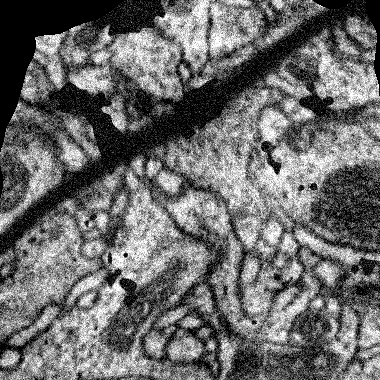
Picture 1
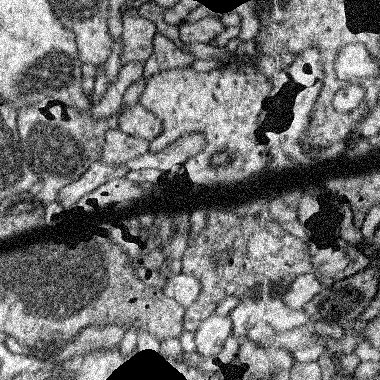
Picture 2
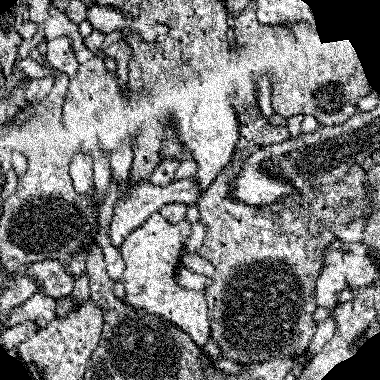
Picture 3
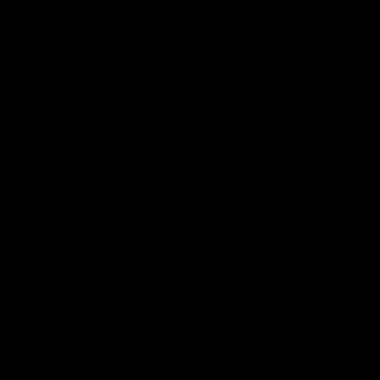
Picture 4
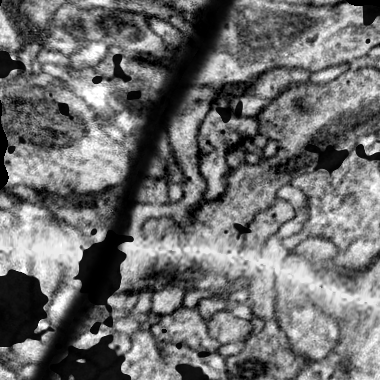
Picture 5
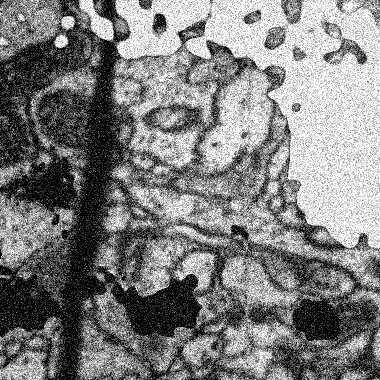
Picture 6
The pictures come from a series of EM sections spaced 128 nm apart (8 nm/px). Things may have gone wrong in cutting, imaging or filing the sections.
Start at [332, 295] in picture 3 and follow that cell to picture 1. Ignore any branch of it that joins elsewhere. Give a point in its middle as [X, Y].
[189, 348]

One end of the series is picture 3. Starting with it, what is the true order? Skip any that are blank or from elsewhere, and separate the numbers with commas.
3, 6, 2, 5, 1

